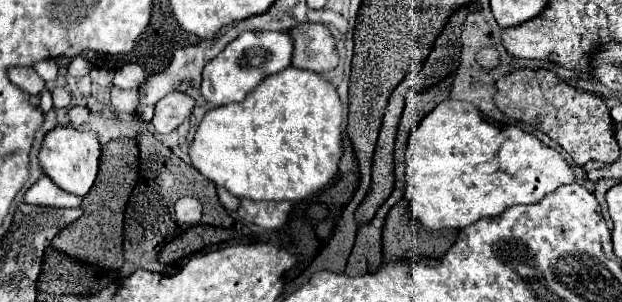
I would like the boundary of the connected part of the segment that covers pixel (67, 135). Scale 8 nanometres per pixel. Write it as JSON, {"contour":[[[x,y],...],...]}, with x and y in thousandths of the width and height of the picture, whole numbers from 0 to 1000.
{"contour":[[[87,421],[74,440],[61,533],[71,579],[77,579],[96,626],[116,646],[138,646],[154,593],[158,573],[158,520],[161,520],[161,474],[148,434],[129,434],[119,421]]]}

